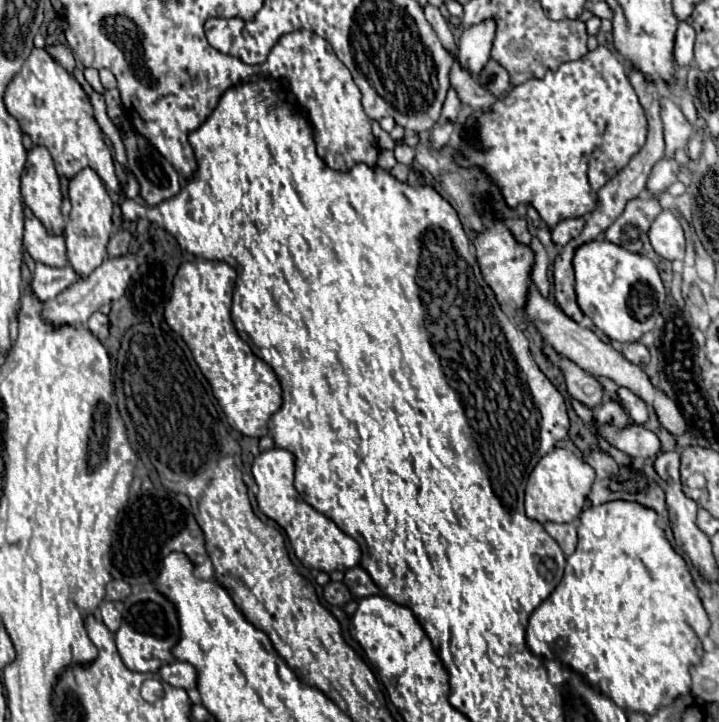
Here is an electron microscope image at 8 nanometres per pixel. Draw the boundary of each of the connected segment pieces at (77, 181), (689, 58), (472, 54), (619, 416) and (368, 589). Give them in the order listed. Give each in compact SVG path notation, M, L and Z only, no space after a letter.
M83 169L75 179L69 181L69 199L71 199L71 213L65 223L65 241L67 241L67 259L75 273L81 279L87 279L95 267L103 263L107 257L107 243L111 237L111 213L113 213L113 203L111 197L107 195L99 175L93 169Z
M681 21L675 35L675 63L679 67L693 63L693 45L695 45L695 29L687 21Z
M485 19L465 29L459 39L457 57L463 63L463 67L467 67L467 71L473 73L473 77L479 75L479 71L483 69L483 63L487 63L489 59L491 43L495 39L495 29L497 29L497 21Z
M609 401L595 409L595 419L603 425L613 425L617 429L625 429L629 425L629 415L623 411L623 407L615 401Z
M361 567L347 569L345 577L343 577L343 583L349 587L349 591L355 599L363 599L363 597L369 597L369 595L379 595L379 589L375 587L373 579Z

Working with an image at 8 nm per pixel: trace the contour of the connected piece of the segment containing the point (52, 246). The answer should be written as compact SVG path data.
M25 205L25 231L23 231L23 247L25 251L41 263L47 263L51 267L63 267L65 265L65 241L63 237L49 237L41 221L33 215L33 211Z

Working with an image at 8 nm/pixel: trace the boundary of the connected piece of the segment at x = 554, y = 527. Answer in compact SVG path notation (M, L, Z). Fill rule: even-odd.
M545 523L545 531L559 543L565 555L571 555L577 545L577 527L575 523Z

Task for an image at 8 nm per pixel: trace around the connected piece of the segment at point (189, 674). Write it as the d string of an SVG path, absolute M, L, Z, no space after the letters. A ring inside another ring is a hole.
M173 661L169 665L163 665L159 669L159 675L163 681L167 681L173 687L181 689L195 689L197 687L197 671L193 665L183 661Z

